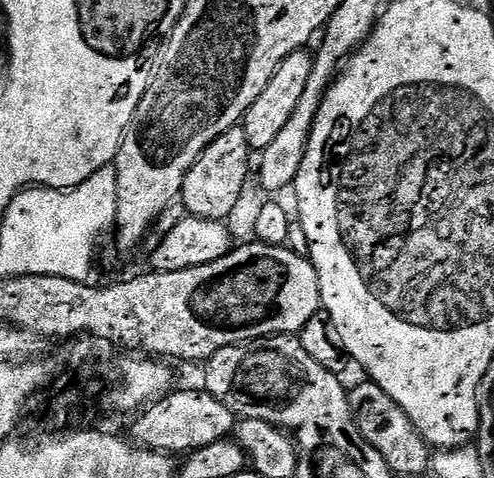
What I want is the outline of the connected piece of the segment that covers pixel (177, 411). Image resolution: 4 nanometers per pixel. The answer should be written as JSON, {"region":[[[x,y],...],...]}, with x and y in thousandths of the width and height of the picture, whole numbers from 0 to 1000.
{"region":[[[352,812],[344,822],[330,824],[277,868],[281,874],[271,883],[267,910],[277,931],[300,941],[320,941],[328,950],[374,954],[389,941],[421,937],[421,929],[437,929],[445,918],[472,910],[478,868],[460,849],[445,845],[437,828],[429,828],[415,812],[360,814]]]}

